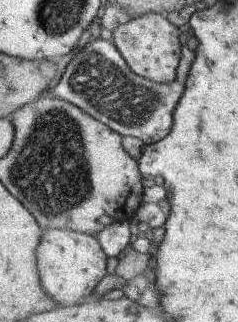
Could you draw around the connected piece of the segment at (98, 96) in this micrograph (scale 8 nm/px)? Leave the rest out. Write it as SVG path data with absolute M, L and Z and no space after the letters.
M182 34L181 39L182 60L178 78L170 84L148 80L135 73L115 43L100 38L92 41L90 46L81 48L72 57L52 92L62 100L80 106L84 112L122 136L139 138L146 146L164 140L172 130L172 116L177 110L178 100L184 94L184 84L196 58L196 54L188 48L188 37Z

